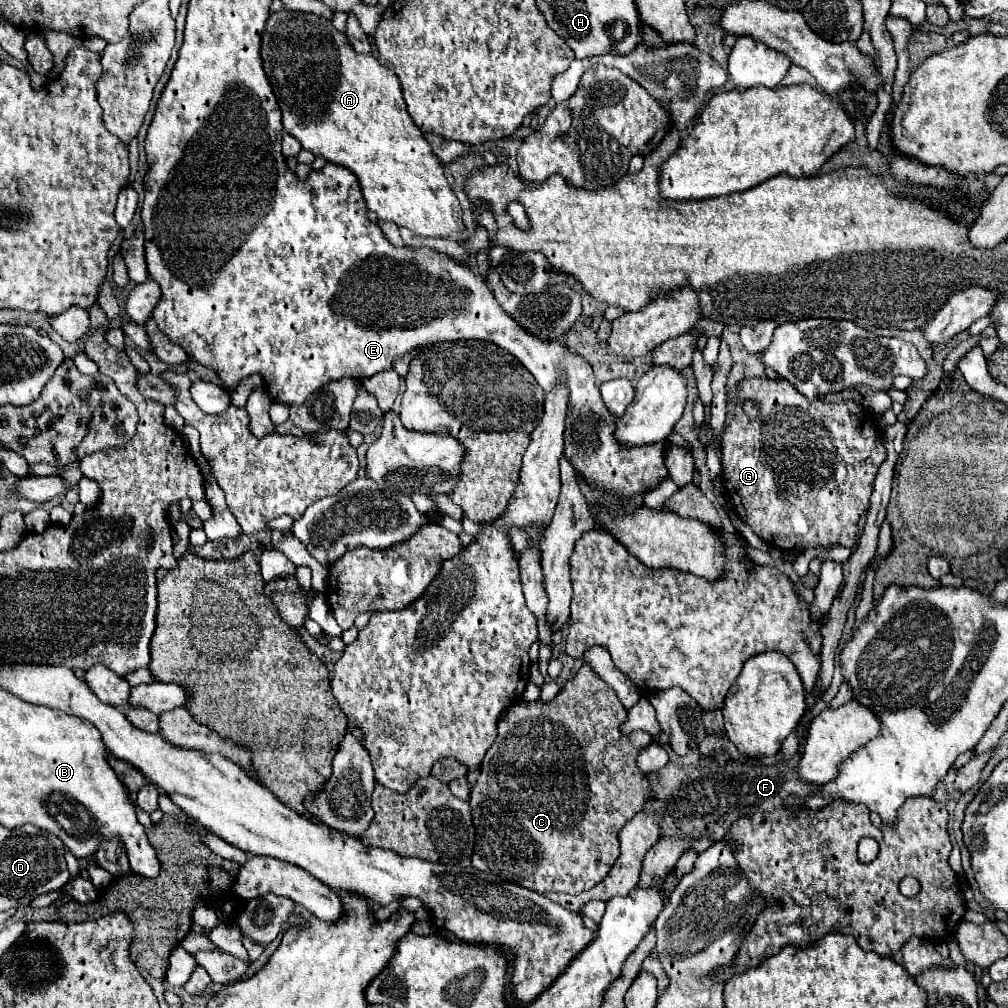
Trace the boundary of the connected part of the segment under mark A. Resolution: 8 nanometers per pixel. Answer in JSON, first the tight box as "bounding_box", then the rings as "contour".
{"bounding_box":[261,11,465,237],"contour":[[[279,11],[269,15],[263,31],[261,57],[283,113],[283,129],[299,139],[303,149],[313,155],[321,155],[335,165],[351,169],[361,183],[369,211],[379,219],[393,221],[421,237],[447,237],[465,231],[463,211],[445,179],[443,163],[433,153],[423,131],[411,121],[401,95],[401,85],[393,71],[381,65],[373,55],[355,53],[347,37],[339,33],[331,21],[323,21],[311,13]]]}

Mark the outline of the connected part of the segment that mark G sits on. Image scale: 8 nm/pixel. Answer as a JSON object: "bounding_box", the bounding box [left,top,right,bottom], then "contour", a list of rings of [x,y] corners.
{"bounding_box":[723,379,887,553],"contour":[[[745,379],[741,383],[743,391],[741,391],[741,397],[737,401],[737,405],[749,395],[751,399],[759,401],[763,405],[763,413],[759,413],[759,417],[755,421],[749,421],[747,415],[737,407],[735,409],[735,419],[727,425],[725,429],[725,435],[723,435],[723,485],[727,489],[727,495],[729,499],[733,501],[733,507],[737,511],[737,515],[769,545],[769,547],[779,547],[783,551],[793,551],[793,553],[801,553],[809,547],[833,547],[833,545],[843,545],[843,547],[855,547],[857,543],[857,523],[859,523],[859,517],[869,509],[869,497],[871,497],[871,491],[873,491],[873,481],[875,481],[875,475],[881,467],[881,463],[885,461],[887,457],[887,451],[885,451],[885,445],[883,445],[883,437],[881,433],[877,431],[875,427],[875,421],[873,421],[873,415],[863,409],[863,405],[859,403],[849,403],[849,401],[839,401],[839,403],[823,403],[819,399],[813,399],[813,401],[807,401],[807,397],[803,397],[803,393],[799,393],[789,381],[785,379]]]}

